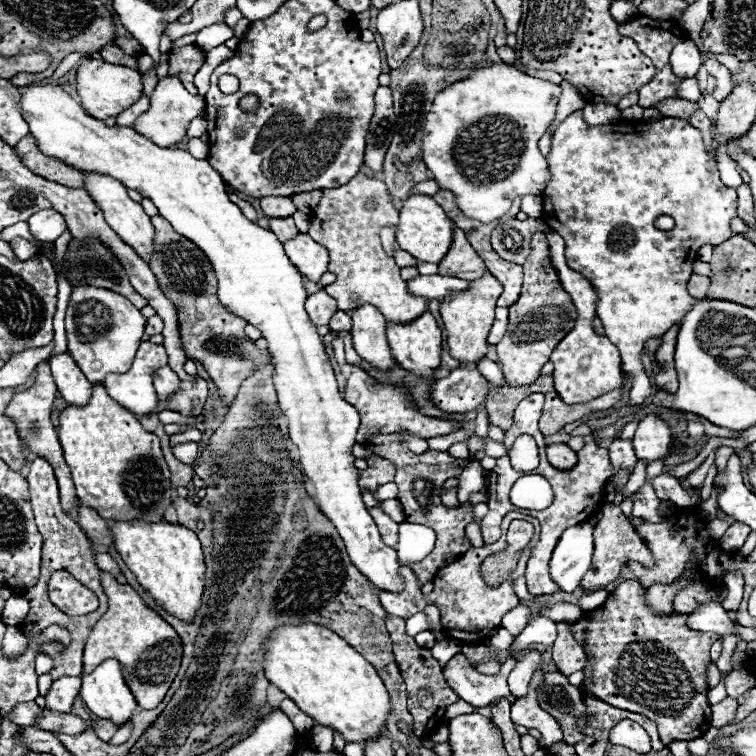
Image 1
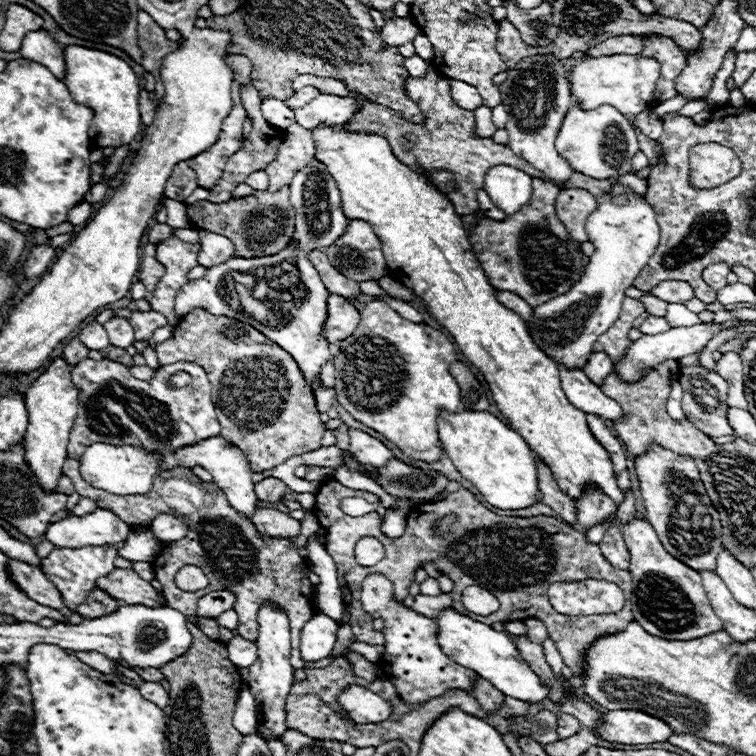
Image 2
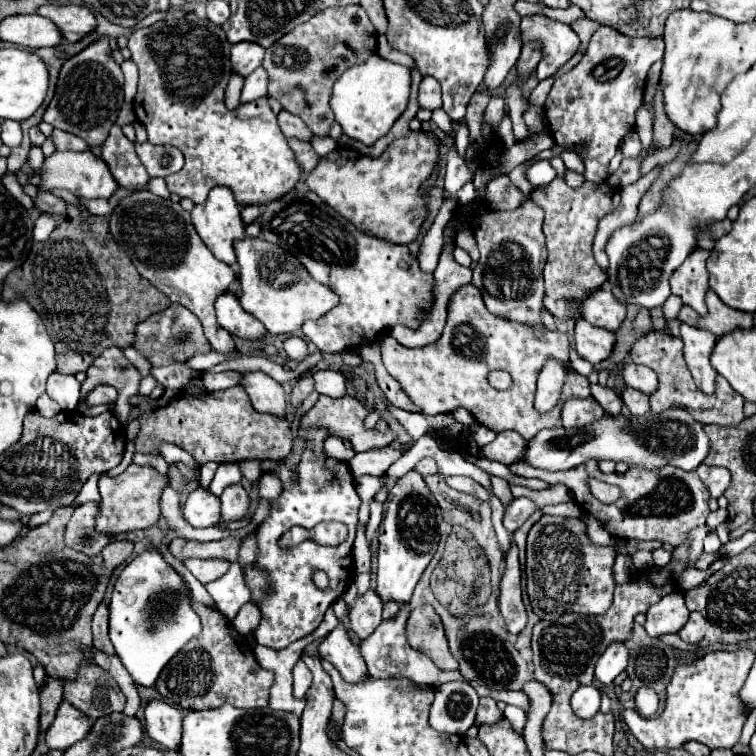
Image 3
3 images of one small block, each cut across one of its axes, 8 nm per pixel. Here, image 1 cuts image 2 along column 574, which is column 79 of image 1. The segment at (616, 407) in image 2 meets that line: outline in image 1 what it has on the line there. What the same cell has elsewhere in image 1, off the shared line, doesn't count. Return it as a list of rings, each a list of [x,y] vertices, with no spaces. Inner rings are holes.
[[[58,354],[50,360],[52,378],[58,386],[58,392],[70,406],[84,406],[90,402],[92,384],[78,370],[76,362],[68,354]]]

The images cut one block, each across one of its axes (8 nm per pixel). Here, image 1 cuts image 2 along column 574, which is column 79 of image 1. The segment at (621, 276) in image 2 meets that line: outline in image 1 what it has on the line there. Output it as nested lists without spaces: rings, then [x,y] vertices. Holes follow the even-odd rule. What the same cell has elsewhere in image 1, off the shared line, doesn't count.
[[[74,286],[66,310],[68,352],[90,384],[102,384],[108,372],[126,372],[132,366],[144,334],[146,318],[122,294],[96,286]]]

